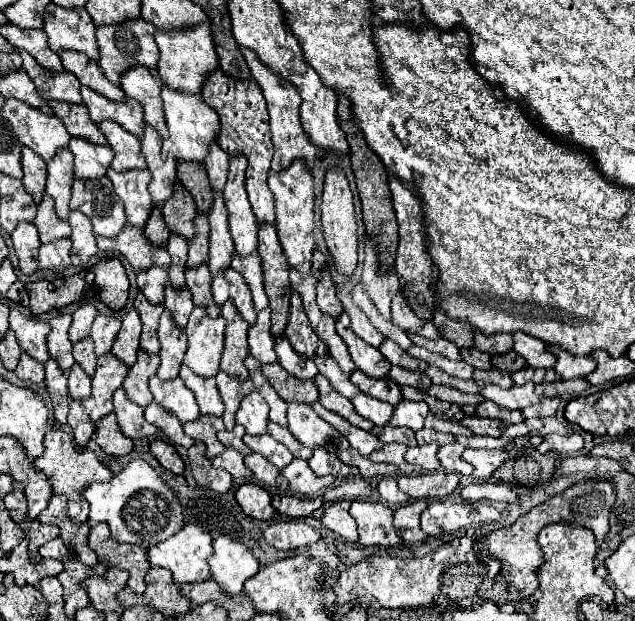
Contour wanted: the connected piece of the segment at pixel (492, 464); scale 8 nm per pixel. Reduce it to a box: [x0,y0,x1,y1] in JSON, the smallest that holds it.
[461,449,509,477]

